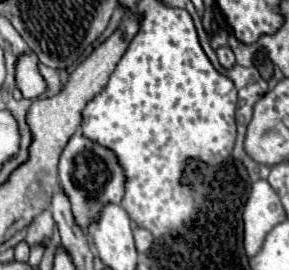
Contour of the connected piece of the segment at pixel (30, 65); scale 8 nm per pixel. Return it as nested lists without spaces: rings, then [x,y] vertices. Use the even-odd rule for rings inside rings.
[[[25,54],[19,58],[17,86],[21,88],[25,98],[39,98],[47,90],[47,84],[37,70],[37,56],[35,54]]]

